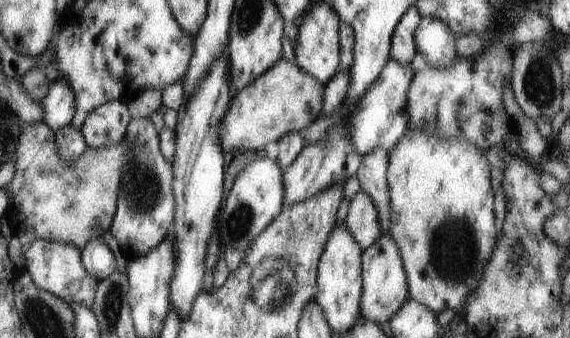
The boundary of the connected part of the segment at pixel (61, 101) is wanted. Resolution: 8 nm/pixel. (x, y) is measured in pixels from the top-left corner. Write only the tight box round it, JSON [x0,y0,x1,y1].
[41,79,74,131]

